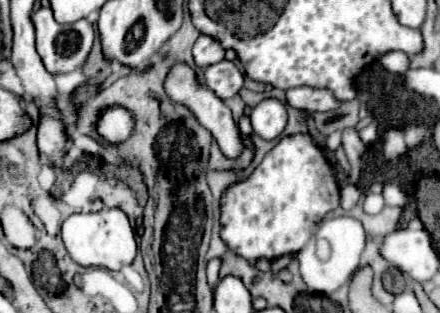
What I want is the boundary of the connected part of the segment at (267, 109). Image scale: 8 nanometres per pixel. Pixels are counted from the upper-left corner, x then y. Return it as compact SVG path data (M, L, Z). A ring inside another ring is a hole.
M265 98L263 102L259 102L253 108L249 120L251 120L251 126L257 132L257 136L261 136L265 140L273 140L273 138L281 136L285 124L287 124L287 108L277 98Z

